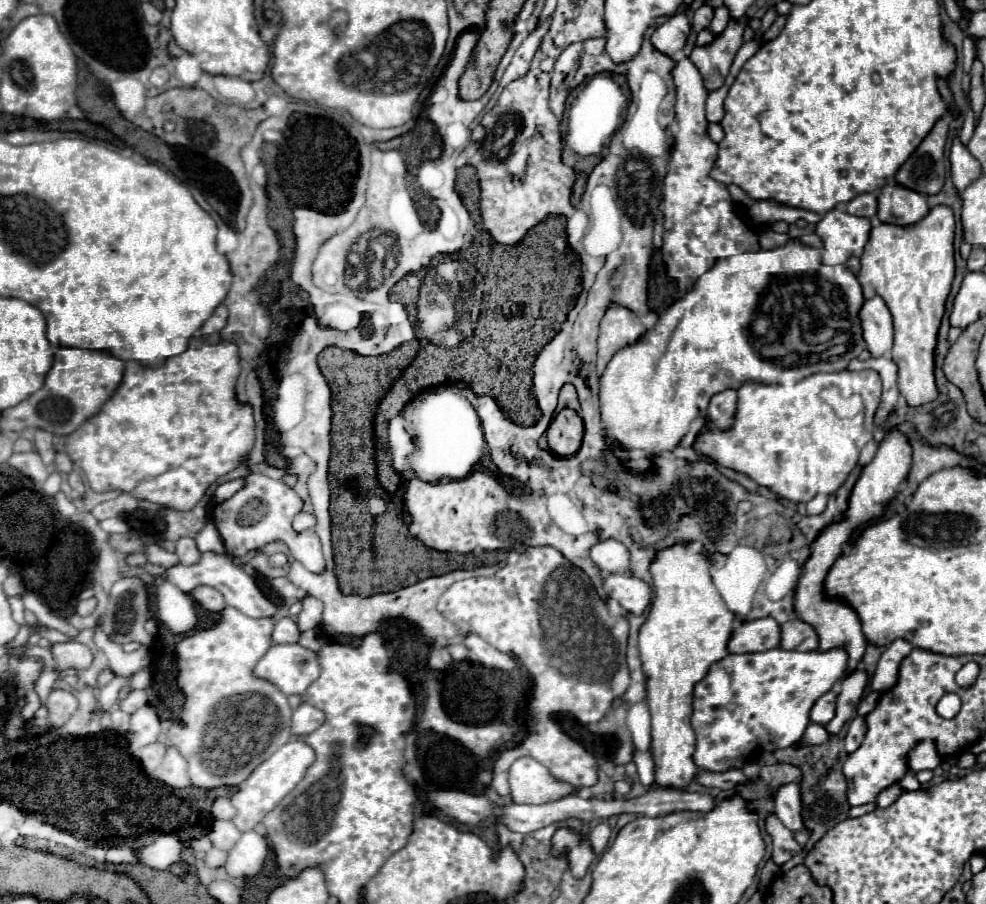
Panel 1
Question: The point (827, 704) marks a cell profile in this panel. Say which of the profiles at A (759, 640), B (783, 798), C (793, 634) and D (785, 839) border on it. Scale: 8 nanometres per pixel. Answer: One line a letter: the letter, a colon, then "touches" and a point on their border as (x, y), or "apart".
A: apart
B: apart
C: apart
D: apart

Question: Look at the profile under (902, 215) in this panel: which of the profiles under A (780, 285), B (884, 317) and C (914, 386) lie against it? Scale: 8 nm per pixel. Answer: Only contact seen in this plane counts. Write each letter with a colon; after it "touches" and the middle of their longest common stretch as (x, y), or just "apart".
A: apart
B: apart
C: touches (905, 225)

